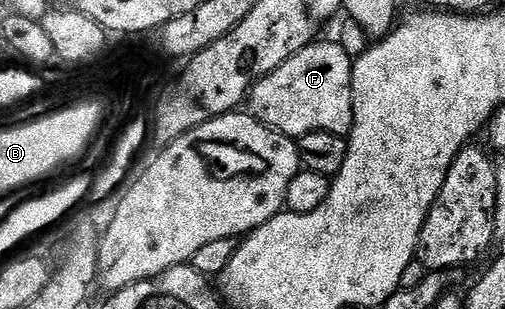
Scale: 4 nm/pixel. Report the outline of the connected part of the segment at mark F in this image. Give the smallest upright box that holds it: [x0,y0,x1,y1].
[250,40,353,139]

